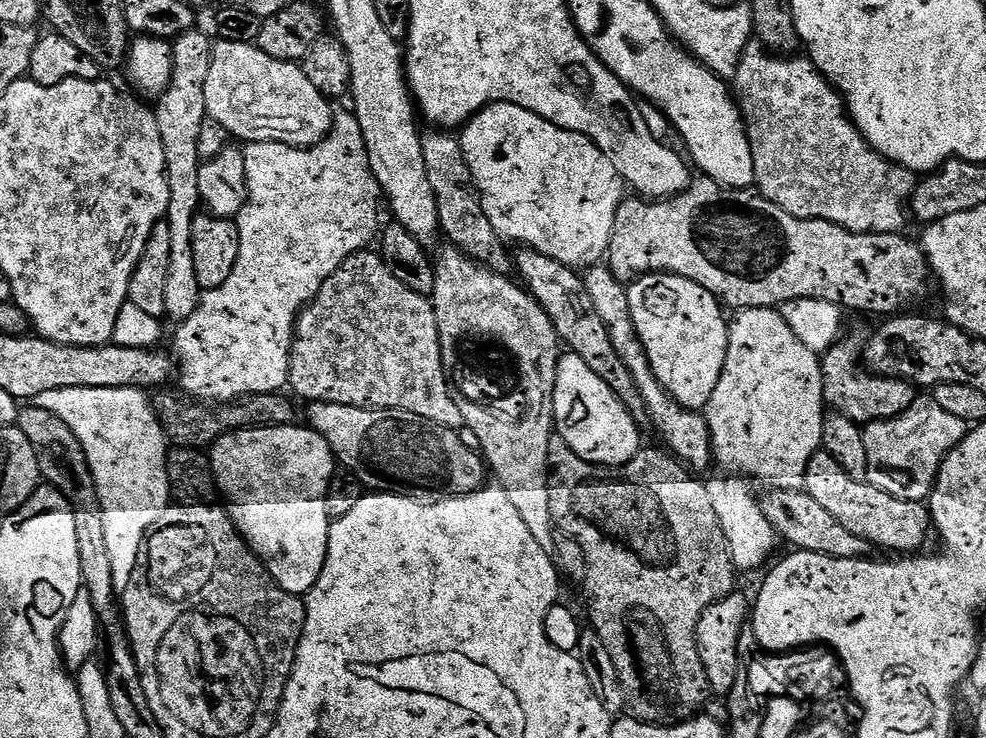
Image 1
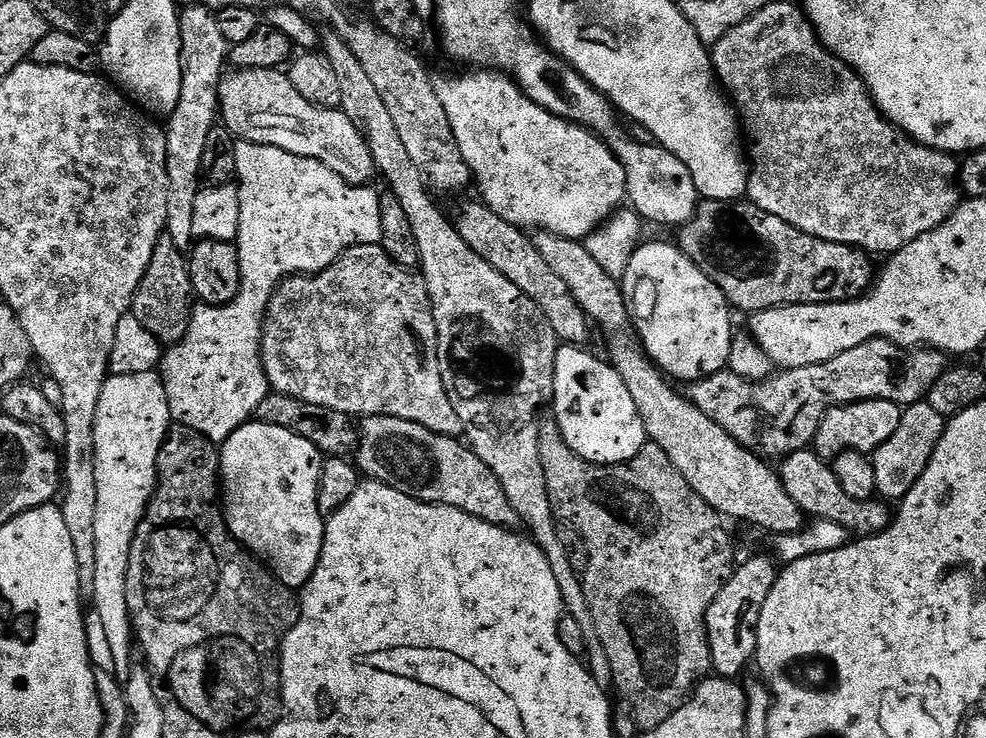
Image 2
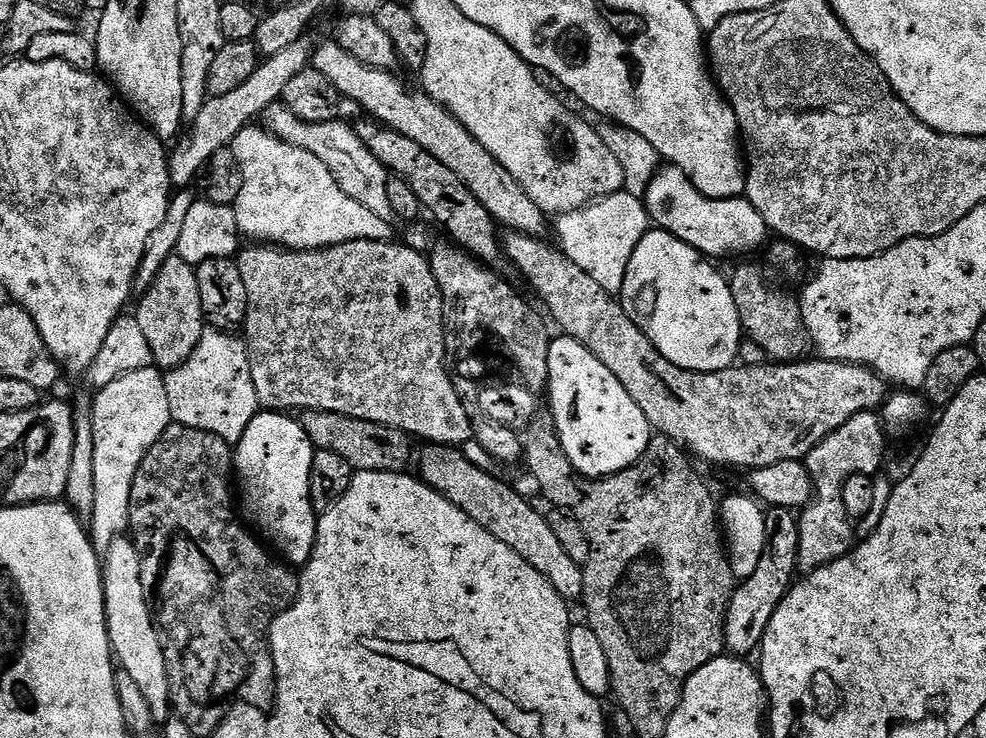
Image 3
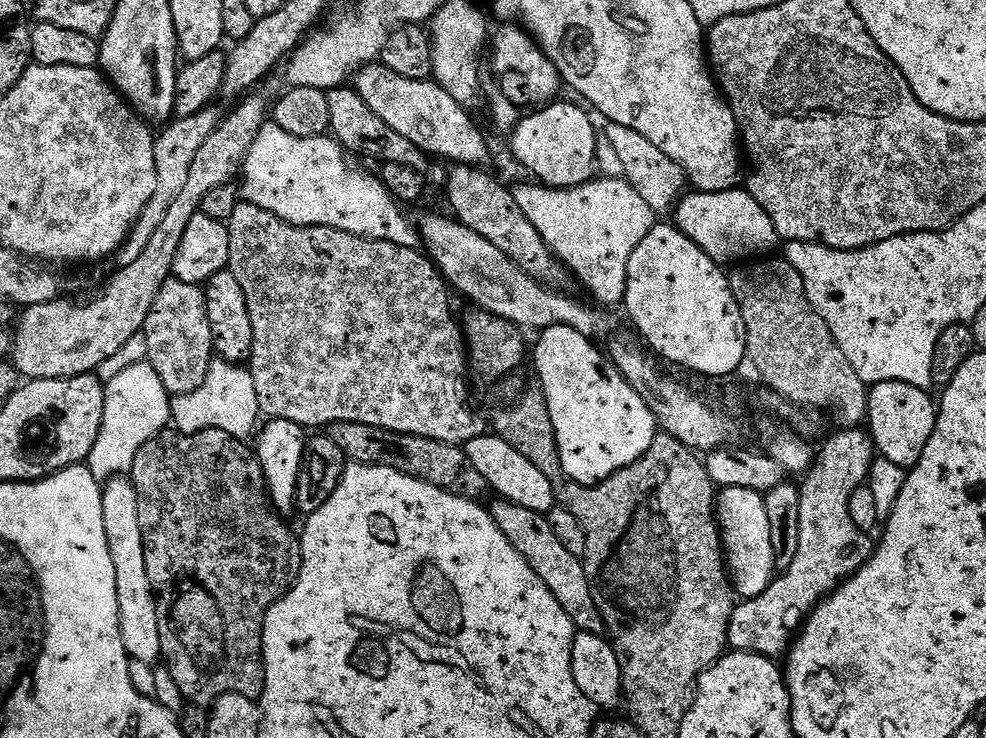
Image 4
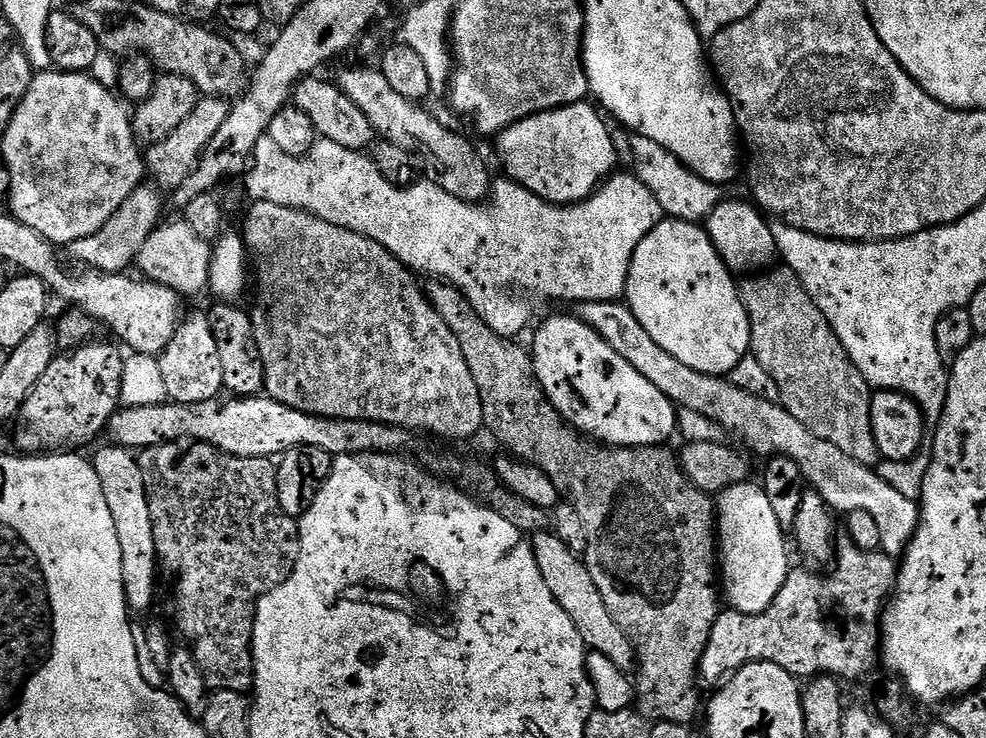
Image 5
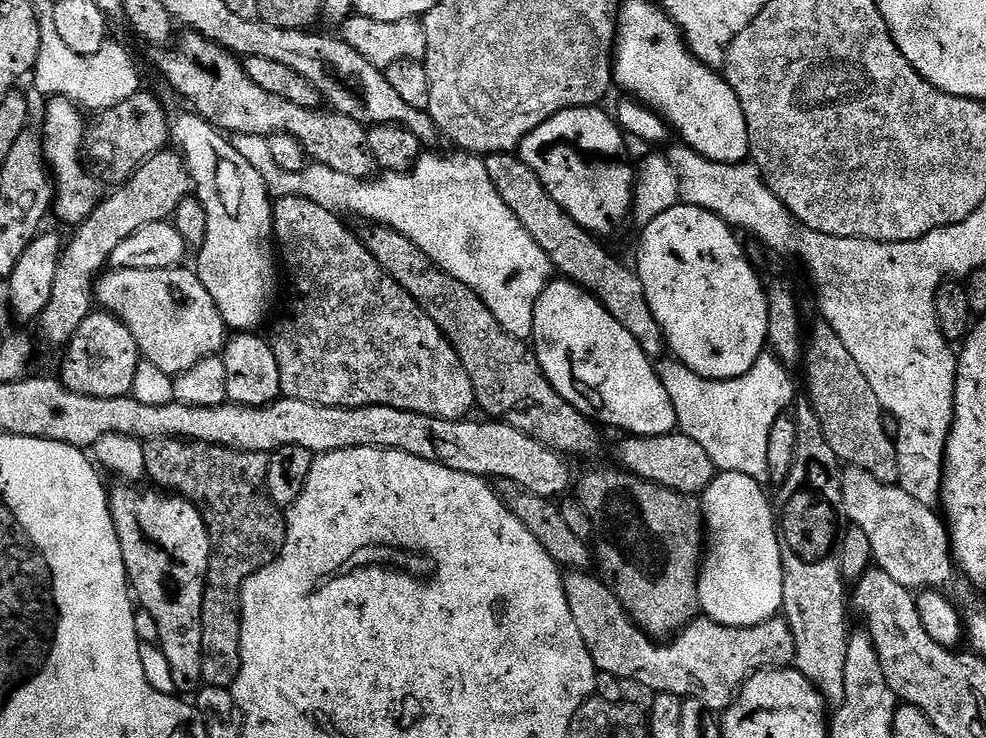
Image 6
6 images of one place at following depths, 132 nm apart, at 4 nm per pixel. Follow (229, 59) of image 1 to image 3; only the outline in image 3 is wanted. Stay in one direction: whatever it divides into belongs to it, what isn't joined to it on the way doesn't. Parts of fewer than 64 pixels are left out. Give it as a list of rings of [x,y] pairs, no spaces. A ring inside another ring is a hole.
[[[282,102],[272,104],[262,115],[263,125],[279,140],[298,146],[299,149],[304,149],[321,159],[344,194],[353,198],[354,202],[361,203],[366,210],[373,211],[381,220],[393,223],[395,212],[386,191],[386,186],[391,180],[388,168],[382,166],[378,158],[374,158],[374,154],[371,154],[369,148],[358,138],[355,129],[342,121],[308,123],[298,118]]]

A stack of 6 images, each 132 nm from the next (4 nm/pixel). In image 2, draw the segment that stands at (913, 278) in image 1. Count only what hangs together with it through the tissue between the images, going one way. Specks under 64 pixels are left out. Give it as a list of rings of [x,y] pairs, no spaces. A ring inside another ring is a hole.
[[[701,199],[697,203],[696,213],[685,224],[679,225],[678,232],[680,232],[678,247],[695,262],[698,270],[702,270],[702,274],[710,277],[714,282],[714,286],[718,286],[718,290],[722,290],[722,294],[728,299],[729,305],[733,309],[741,308],[744,314],[761,312],[771,308],[782,308],[786,304],[837,304],[843,300],[854,300],[858,296],[865,295],[874,283],[874,268],[872,272],[872,264],[868,261],[871,260],[869,253],[861,252],[858,248],[851,248],[838,242],[826,242],[822,238],[814,238],[810,234],[790,226],[790,222],[782,222],[782,218],[774,218],[774,214],[766,214],[766,210],[754,206],[747,199],[733,200],[731,202],[727,200]]]

